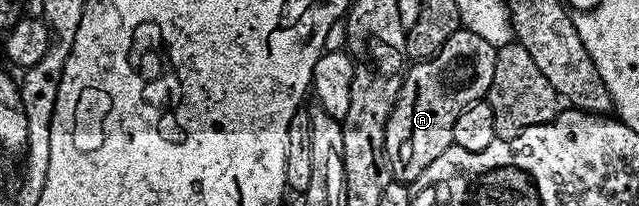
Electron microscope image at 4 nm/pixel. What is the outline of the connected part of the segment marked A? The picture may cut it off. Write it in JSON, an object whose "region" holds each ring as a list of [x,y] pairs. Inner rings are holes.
{"region":[[[460,28],[442,44],[438,53],[426,60],[416,61],[406,69],[399,97],[387,120],[383,147],[387,152],[387,162],[391,165],[392,177],[396,181],[414,182],[429,166],[429,162],[441,158],[441,154],[452,147],[453,125],[457,118],[470,104],[484,99],[487,89],[492,85],[496,54],[496,45],[486,42],[479,34]]]}

